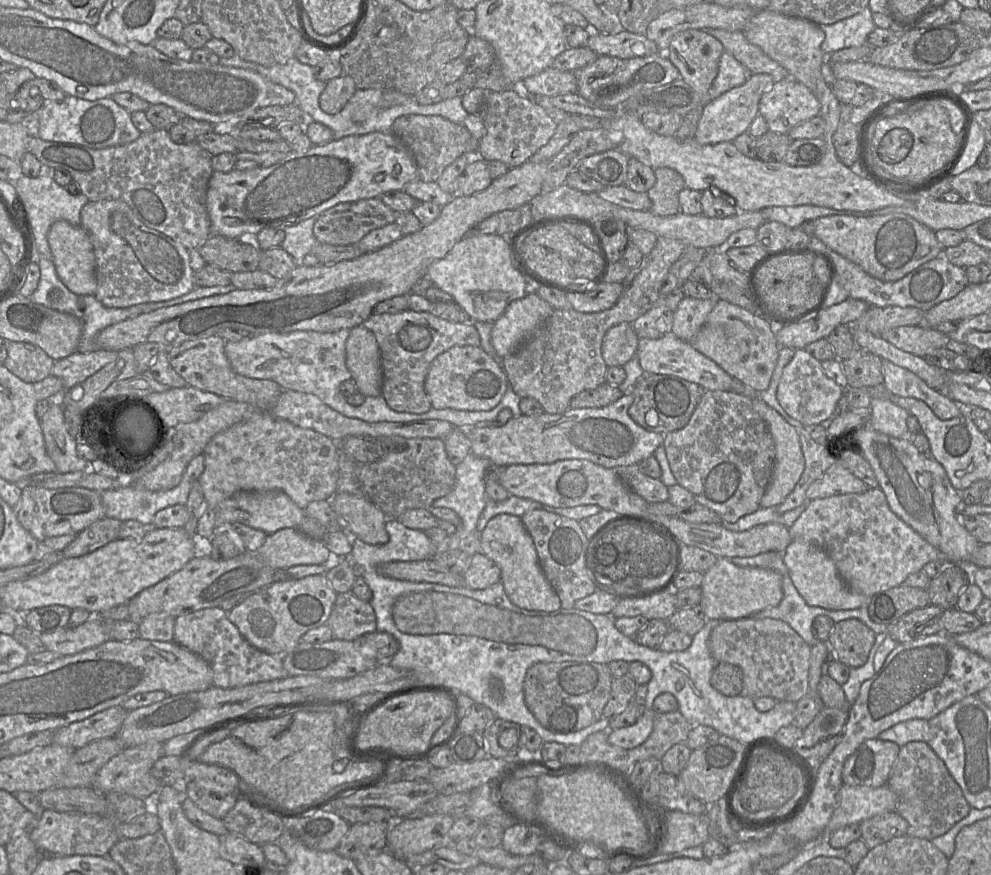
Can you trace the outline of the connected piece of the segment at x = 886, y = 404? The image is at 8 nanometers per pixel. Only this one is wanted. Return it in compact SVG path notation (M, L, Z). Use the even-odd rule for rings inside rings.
M873 397L869 408L869 426L894 438L907 437L909 413L886 398Z

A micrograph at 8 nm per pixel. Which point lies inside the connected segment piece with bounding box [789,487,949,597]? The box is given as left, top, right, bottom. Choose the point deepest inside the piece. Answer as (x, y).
(873, 550)

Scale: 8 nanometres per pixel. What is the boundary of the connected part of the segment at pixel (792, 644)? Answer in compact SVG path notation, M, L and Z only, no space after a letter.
M746 617L723 620L711 632L708 647L716 663L727 662L743 671L743 693L752 699L772 697L797 702L809 693L811 647L786 622Z

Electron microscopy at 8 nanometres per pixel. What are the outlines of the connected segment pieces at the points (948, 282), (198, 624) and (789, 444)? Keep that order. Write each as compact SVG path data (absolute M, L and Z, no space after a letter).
M815 236L811 237L808 250L826 257L834 267L835 277L838 275L842 280L842 285L848 292L848 296L862 300L870 307L916 307L928 311L941 302L953 298L969 284L965 268L949 262L943 253L941 256L920 265L897 281L884 282L872 277L856 263L831 250Z
M219 607L182 614L175 619L173 642L205 660L213 672L213 685L236 688L288 677L281 655L271 655L252 646Z
M758 393L751 398L753 399L754 410L765 421L775 444L774 467L760 506L765 508L777 506L793 491L805 468L805 459L801 449L799 434L797 429L790 425L775 409L767 405L758 396Z

